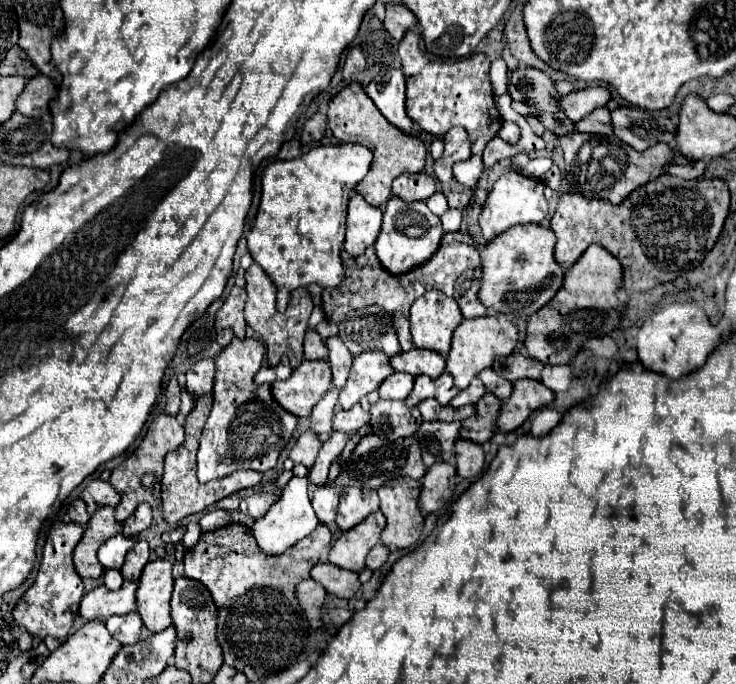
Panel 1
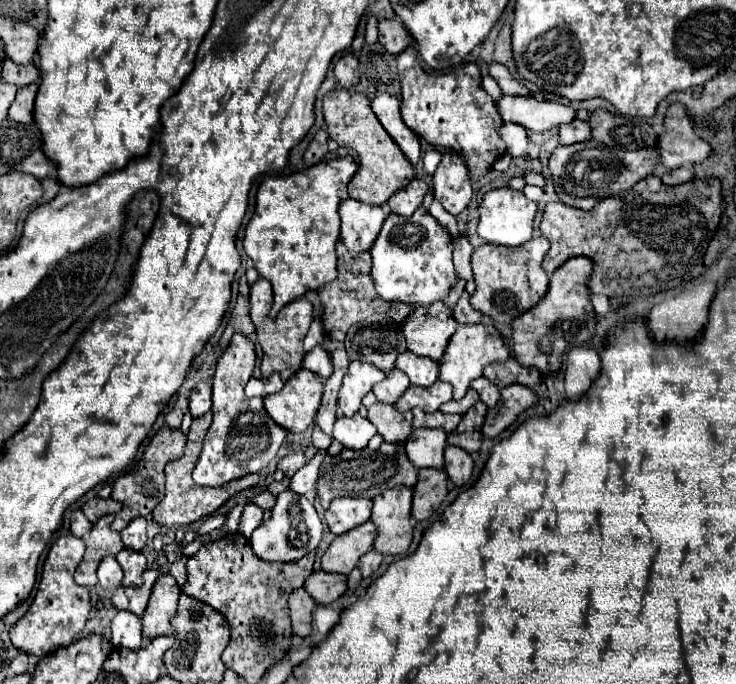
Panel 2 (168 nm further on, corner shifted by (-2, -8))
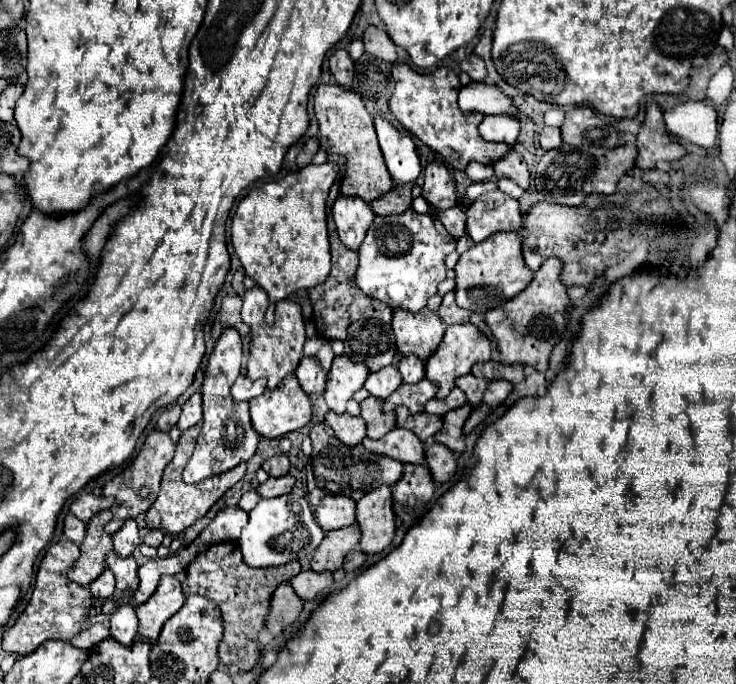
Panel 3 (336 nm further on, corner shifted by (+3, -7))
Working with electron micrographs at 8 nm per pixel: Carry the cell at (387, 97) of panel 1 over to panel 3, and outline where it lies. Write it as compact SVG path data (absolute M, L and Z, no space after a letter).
M375 117L375 129L379 137L379 147L385 159L385 165L395 183L413 183L421 173L419 155L415 143L409 135L399 133L389 121Z

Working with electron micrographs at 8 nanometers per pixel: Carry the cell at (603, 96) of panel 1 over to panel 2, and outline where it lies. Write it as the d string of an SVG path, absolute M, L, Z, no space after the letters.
M504 96L496 106L504 122L514 122L534 132L544 132L552 126L570 124L576 118L576 110L572 106L560 102L540 102L536 98Z

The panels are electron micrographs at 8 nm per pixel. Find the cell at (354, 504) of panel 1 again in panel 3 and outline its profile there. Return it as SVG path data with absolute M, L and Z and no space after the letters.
M327 495L315 509L315 519L321 529L333 531L355 523L355 501L343 495Z

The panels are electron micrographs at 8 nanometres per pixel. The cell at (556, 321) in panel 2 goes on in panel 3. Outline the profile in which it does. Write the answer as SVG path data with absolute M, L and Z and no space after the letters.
M549 257L533 275L533 281L529 283L529 287L525 287L525 291L521 291L501 307L487 311L485 323L489 325L497 341L501 363L507 365L521 363L531 365L537 371L547 371L551 349L565 331L567 311L571 307L565 285L559 281L559 273L561 273L561 261L557 257Z

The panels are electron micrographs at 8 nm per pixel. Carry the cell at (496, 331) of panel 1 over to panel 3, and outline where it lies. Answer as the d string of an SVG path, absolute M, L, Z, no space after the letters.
M471 323L453 325L447 327L441 347L437 347L437 351L425 361L425 377L437 385L437 399L445 399L449 391L455 387L457 377L471 373L471 367L475 363L489 361L489 359L491 359L491 343L475 325Z

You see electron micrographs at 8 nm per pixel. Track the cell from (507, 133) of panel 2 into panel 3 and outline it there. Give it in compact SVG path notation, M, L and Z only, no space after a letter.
M487 115L479 123L479 133L487 141L507 143L509 147L513 147L519 135L519 119L511 115Z

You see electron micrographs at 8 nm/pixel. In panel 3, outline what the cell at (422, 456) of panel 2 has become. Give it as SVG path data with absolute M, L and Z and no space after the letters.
M391 429L377 441L365 437L363 447L377 455L389 455L391 459L397 459L401 463L413 463L413 465L425 463L425 445L409 429Z

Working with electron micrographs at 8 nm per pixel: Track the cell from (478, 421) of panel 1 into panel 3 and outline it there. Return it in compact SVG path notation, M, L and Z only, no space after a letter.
M463 405L457 407L449 413L443 415L443 429L437 431L437 435L433 435L433 439L437 443L447 445L453 453L463 453L465 451L465 441L463 441L463 423L467 421L471 413L471 405Z

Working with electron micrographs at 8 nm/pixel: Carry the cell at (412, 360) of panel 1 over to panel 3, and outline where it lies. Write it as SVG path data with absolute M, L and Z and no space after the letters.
M407 355L407 357L401 357L399 361L399 371L401 371L401 377L405 383L419 383L423 377L425 377L425 365L419 357L415 355Z

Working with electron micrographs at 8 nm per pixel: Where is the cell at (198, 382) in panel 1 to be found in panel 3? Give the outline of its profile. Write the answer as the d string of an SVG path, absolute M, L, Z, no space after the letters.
M193 393L187 399L187 403L183 405L183 411L181 411L181 417L177 421L177 427L181 431L185 431L185 429L197 425L201 421L201 417L203 417L203 411L201 411L201 393Z

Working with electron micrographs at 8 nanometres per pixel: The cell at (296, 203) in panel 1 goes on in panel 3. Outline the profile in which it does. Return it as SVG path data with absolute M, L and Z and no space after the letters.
M335 163L307 165L289 173L281 181L271 181L251 189L237 205L231 223L231 243L245 275L267 291L271 303L277 303L301 289L315 287L327 279L331 253L325 201L337 173L339 167Z

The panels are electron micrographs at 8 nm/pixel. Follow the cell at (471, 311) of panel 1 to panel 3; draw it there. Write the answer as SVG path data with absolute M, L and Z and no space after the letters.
M447 293L443 297L443 303L437 309L437 315L445 325L455 325L455 323L469 323L469 311L457 307L455 303L455 293Z

